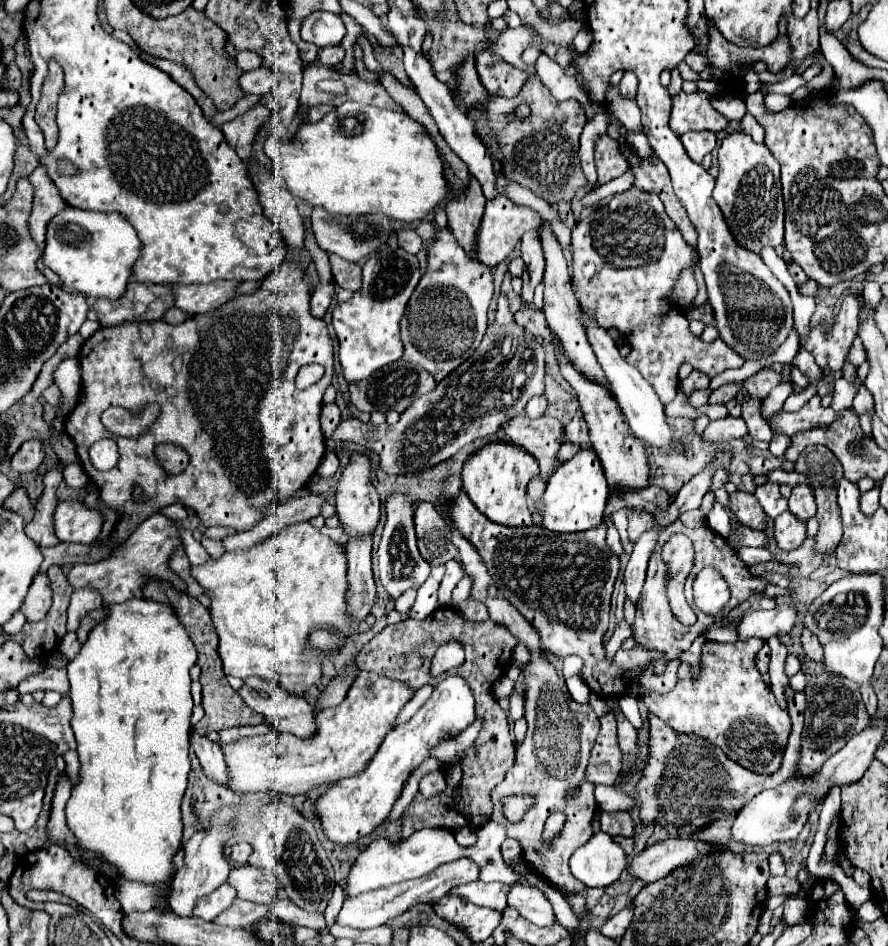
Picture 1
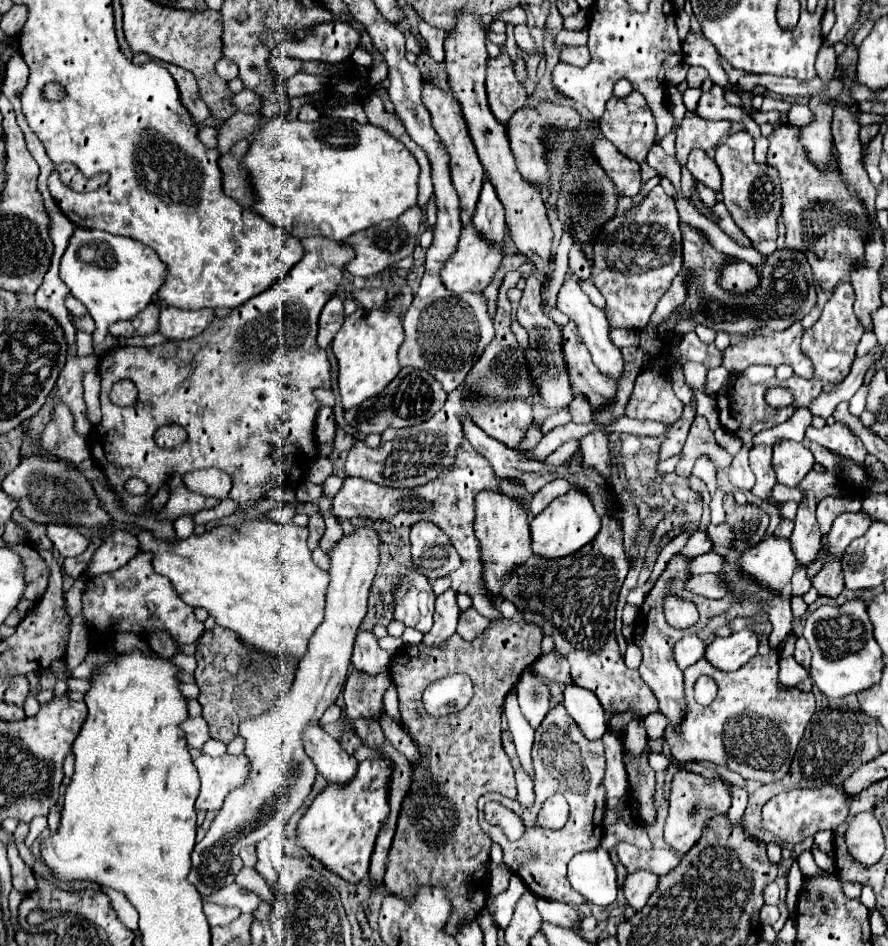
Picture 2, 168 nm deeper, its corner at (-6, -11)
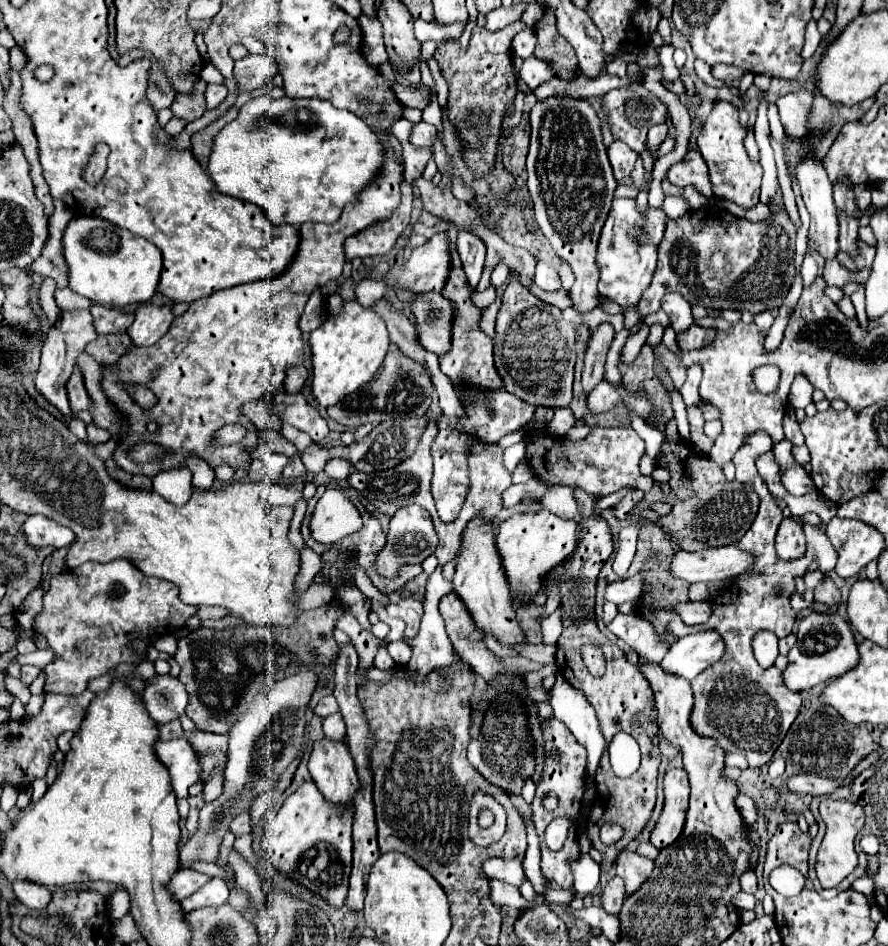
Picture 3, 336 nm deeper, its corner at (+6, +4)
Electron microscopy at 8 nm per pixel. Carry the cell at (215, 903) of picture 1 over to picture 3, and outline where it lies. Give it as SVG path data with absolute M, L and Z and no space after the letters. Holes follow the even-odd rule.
M211 879L207 885L203 885L203 889L195 891L191 897L183 899L183 909L185 911L195 911L201 907L217 907L227 903L229 897L229 889L221 879Z

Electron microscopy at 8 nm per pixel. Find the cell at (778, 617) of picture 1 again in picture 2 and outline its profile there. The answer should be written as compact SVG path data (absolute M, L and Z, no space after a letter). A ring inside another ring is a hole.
M739 630L727 638L715 638L711 644L707 644L703 658L717 670L735 672L757 654L757 646L759 636L755 632Z

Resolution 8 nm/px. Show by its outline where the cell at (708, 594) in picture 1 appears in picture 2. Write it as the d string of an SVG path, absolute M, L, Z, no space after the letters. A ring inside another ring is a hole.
M703 574L703 576L691 576L686 588L695 594L707 598L723 598L728 594L728 589L717 574Z

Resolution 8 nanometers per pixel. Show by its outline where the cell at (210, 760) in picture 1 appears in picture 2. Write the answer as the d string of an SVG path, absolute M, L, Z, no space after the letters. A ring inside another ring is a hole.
M189 716L185 722L181 722L181 728L185 732L187 744L193 748L201 748L209 740L209 730L207 730L207 724L201 716L197 716L197 718Z

